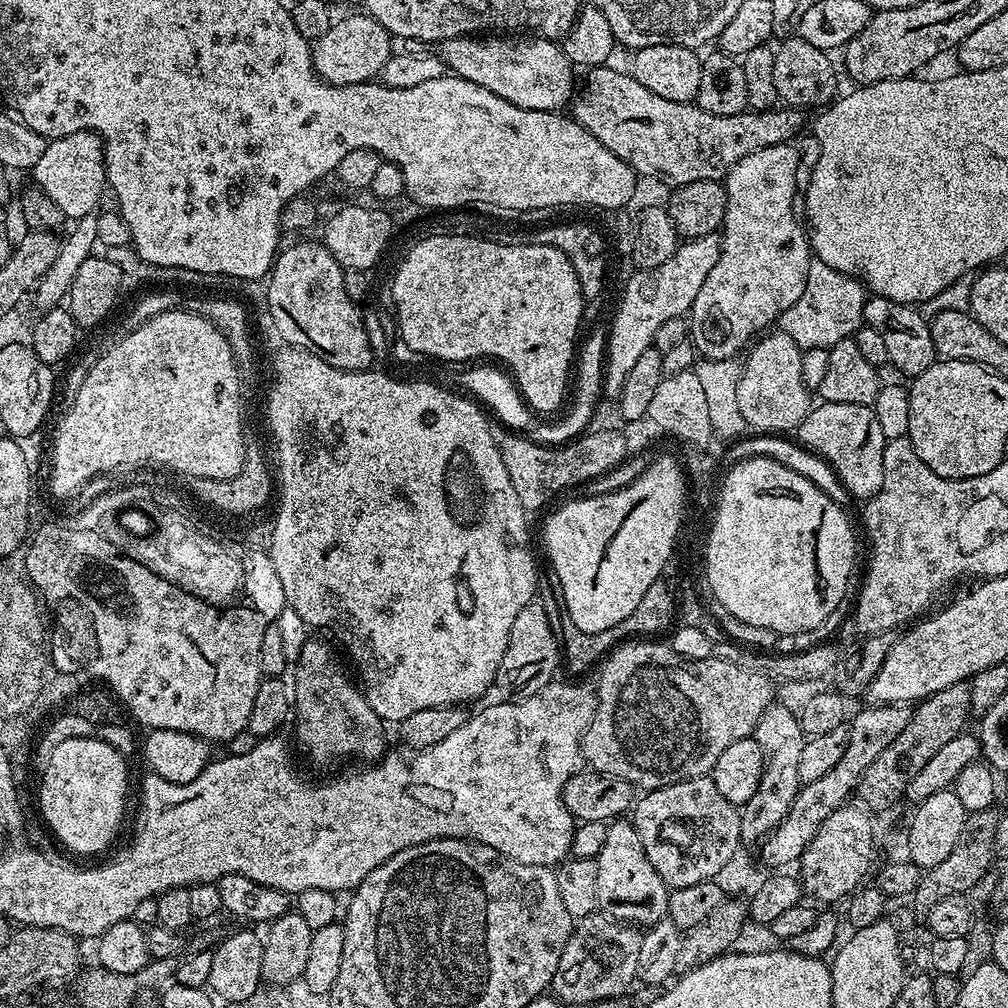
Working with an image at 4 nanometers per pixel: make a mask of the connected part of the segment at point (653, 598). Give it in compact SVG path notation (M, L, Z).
M541 567L536 582L538 603L542 606L542 610L546 610L546 622L550 622L550 626L556 632L556 639L562 645L563 667L565 669L568 667L572 672L588 672L593 667L593 671L613 648L631 641L633 638L656 638L659 637L656 636L659 632L666 631L665 633L667 633L673 627L678 616L678 596L673 586L671 588L666 581L667 579L664 578L656 580L654 586L650 586L650 590L646 590L646 594L642 594L642 602L638 602L638 606L634 606L630 618L622 618L622 622L618 622L618 626L614 626L610 630L602 630L598 634L586 634L582 630L578 630L578 626L574 626L564 605L564 595L558 590L555 572L551 567Z

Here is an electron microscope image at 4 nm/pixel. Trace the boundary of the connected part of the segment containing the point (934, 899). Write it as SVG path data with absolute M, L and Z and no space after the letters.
M995 811L974 812L965 819L964 833L954 842L954 850L938 866L927 869L921 875L914 893L916 908L921 914L927 914L932 907L943 899L949 899L956 893L971 893L971 888L983 878L992 864L996 847L996 828L1000 824L1000 816Z

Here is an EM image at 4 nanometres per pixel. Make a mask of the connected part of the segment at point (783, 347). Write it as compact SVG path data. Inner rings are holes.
M783 330L772 331L761 335L747 349L748 357L742 360L738 378L738 410L742 410L745 425L757 433L788 434L791 428L792 431L799 429L814 400L808 397L811 395L806 382L802 382L802 349Z

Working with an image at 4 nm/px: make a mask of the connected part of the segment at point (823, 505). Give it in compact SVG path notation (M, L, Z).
M758 456L741 460L724 473L724 485L719 485L718 499L714 504L716 517L712 520L712 533L706 536L706 556L708 554L708 580L707 587L712 589L713 594L730 610L742 618L742 622L750 622L750 626L766 626L766 630L775 632L801 632L802 630L814 630L814 626L822 626L830 614L841 607L844 595L848 592L848 579L852 576L852 567L856 564L856 536L852 533L852 524L841 505L836 504L813 482L808 481L802 474L795 473L770 457Z

